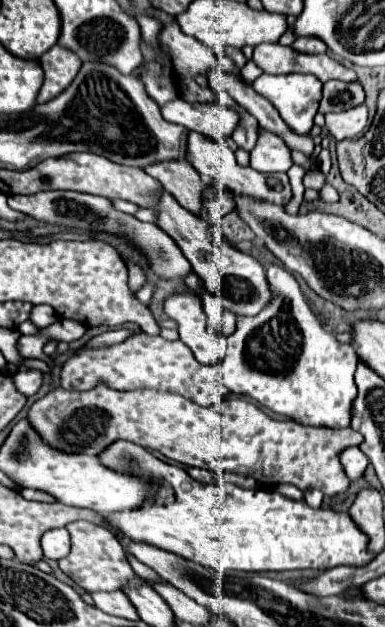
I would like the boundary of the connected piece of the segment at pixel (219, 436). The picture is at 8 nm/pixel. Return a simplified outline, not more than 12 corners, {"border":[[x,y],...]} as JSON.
{"border":[[54,388],[26,420],[56,450],[128,440],[184,466],[340,494],[362,442],[242,398]]}

